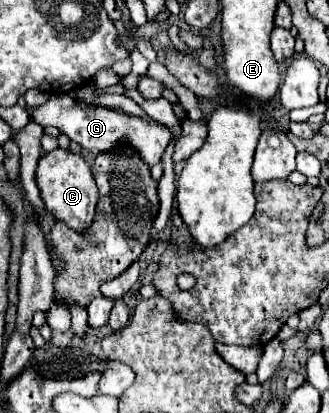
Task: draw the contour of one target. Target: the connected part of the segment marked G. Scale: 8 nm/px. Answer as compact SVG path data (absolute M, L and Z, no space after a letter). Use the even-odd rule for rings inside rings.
M68 94L50 96L42 106L30 108L30 118L44 128L46 126L60 128L62 134L66 134L70 140L76 140L82 148L92 150L94 154L104 152L104 150L114 150L118 144L128 144L144 158L144 162L148 166L154 166L160 160L160 156L164 154L164 150L172 138L168 126L164 126L164 124L144 122L136 116L124 114L120 110L108 110L102 106L90 108L90 104L80 104L74 98L70 98Z

